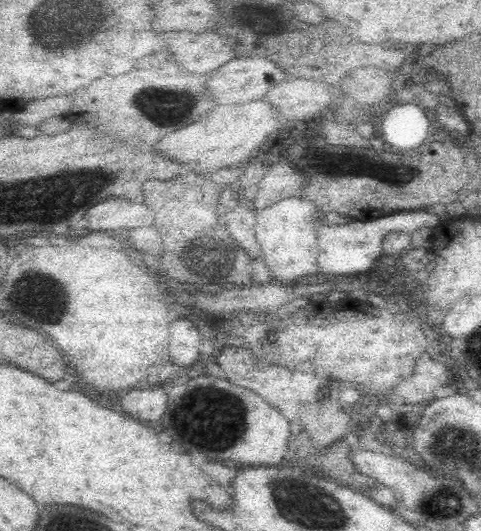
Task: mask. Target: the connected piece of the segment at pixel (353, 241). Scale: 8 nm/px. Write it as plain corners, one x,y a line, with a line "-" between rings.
409,211
387,215
370,223
346,223
345,226
320,227
318,229
318,269
328,275
344,275
344,273
360,273
366,267
372,267
376,257
380,255
381,242
388,233
413,232
416,228
428,224
430,218
423,211

